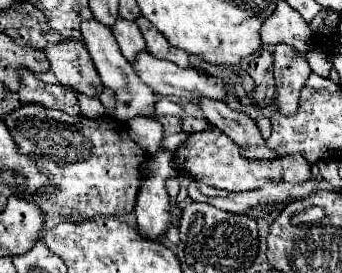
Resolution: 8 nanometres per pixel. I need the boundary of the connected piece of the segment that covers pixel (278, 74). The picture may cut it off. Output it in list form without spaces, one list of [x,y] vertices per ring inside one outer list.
[[[277,44],[273,52],[273,76],[277,90],[277,112],[291,116],[299,108],[299,92],[305,86],[311,70],[303,56],[287,44]]]

